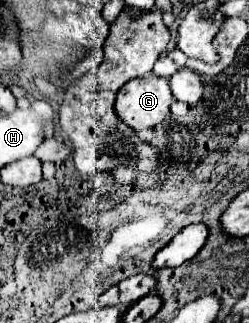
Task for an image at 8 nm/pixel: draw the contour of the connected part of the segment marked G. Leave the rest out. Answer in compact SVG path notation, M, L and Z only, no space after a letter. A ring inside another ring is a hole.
M154 73L128 81L116 97L118 117L134 131L150 129L170 115L174 95L168 79Z

